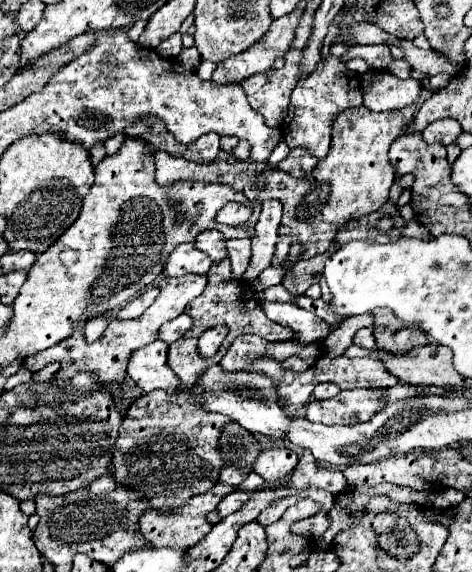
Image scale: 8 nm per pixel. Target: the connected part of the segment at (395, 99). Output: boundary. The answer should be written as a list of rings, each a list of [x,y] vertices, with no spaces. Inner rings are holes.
[[[372,70],[372,84],[368,90],[362,92],[364,106],[370,112],[384,112],[384,110],[398,110],[408,104],[414,104],[420,96],[420,82],[414,78],[398,78],[388,70]]]

